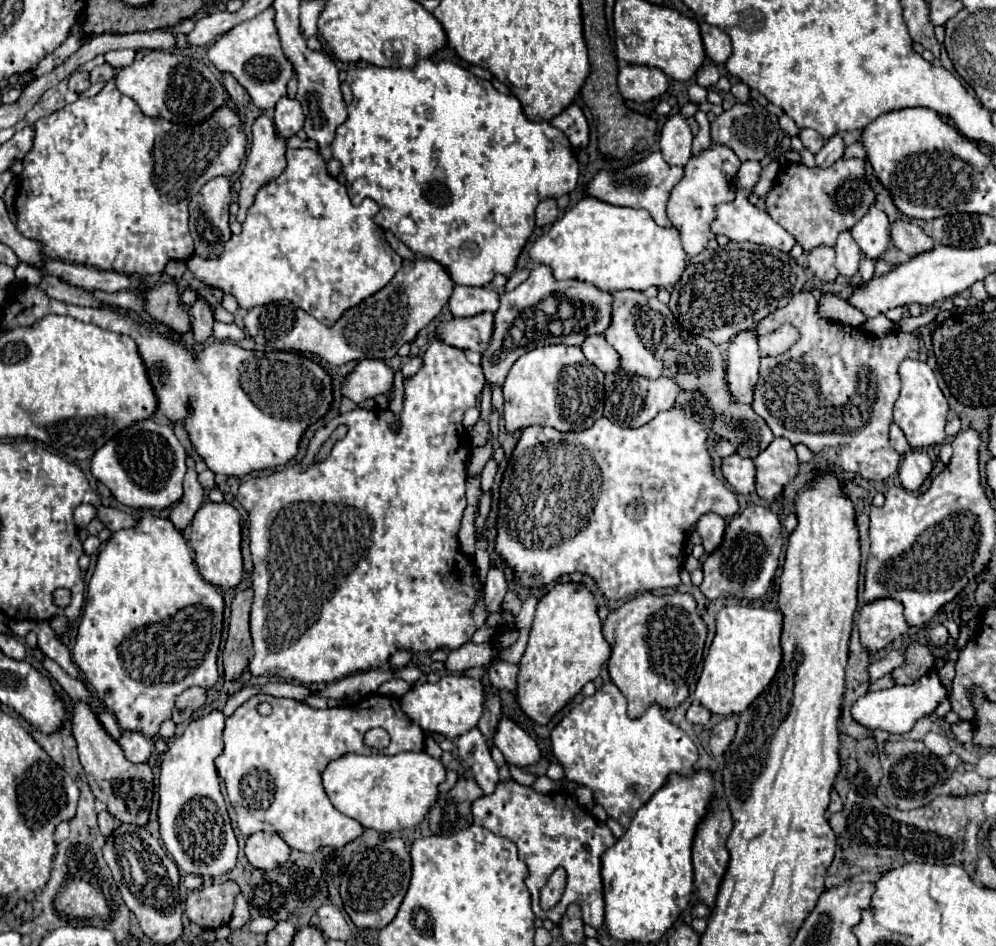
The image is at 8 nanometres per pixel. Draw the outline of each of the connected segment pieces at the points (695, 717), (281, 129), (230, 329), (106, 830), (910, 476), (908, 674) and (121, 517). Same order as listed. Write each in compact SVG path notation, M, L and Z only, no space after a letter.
M692 703L690 709L688 709L688 713L686 713L688 721L692 721L692 723L700 723L700 725L708 723L708 721L710 721L710 715L712 715L712 713L710 713L706 707L702 707L700 703Z
M282 97L274 107L274 127L278 137L292 137L304 125L304 113L296 99Z
M220 321L214 323L214 331L212 331L212 335L214 335L216 339L220 339L220 341L234 341L234 343L246 337L244 329L240 329L236 323L226 325L226 323L220 323Z
M104 811L104 813L100 813L100 815L98 815L98 827L100 827L100 831L102 831L106 837L114 831L116 823L114 823L112 815L108 815L108 811Z
M912 449L910 453L906 453L898 469L900 481L908 491L916 491L930 475L930 471L932 471L932 459L924 449Z
M918 643L910 645L904 651L904 655L906 655L906 665L892 671L892 677L896 679L896 683L914 683L922 675L926 675L934 665L934 657L932 657L930 649L918 645Z
M98 507L98 519L110 529L110 531L120 531L120 529L130 529L136 527L136 519L124 511L118 511L114 507Z

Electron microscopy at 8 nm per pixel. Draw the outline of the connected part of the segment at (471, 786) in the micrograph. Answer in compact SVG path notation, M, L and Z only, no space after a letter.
M458 779L446 793L446 799L438 799L430 809L430 831L436 835L452 835L470 827L470 805L482 795L484 793L474 779Z

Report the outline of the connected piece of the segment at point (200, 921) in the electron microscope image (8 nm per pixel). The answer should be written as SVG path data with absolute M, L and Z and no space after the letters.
M222 881L222 889L204 891L204 905L186 905L186 917L202 929L218 929L230 921L238 893L234 881Z

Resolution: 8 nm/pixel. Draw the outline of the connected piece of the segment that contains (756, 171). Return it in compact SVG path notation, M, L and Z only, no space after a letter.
M744 161L740 165L740 171L736 173L738 185L746 191L752 191L752 187L756 185L756 181L760 177L760 171L762 171L762 165L758 161Z

